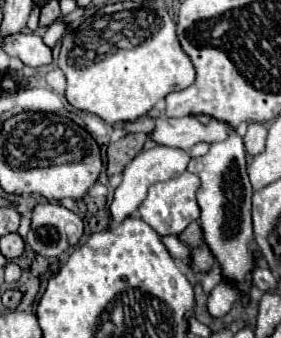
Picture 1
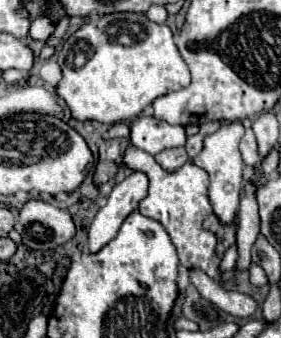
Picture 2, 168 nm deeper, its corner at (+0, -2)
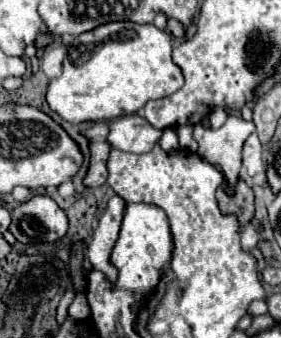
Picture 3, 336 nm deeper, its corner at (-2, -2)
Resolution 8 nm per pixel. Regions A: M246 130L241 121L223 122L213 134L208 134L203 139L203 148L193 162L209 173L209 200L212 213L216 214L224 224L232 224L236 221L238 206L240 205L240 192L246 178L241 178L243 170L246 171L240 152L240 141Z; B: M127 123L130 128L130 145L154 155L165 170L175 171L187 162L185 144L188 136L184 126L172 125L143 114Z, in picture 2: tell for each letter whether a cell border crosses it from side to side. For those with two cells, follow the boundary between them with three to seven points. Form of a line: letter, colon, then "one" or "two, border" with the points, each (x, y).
A: one
B: two, border (184, 147), (182, 145), (167, 147), (154, 155)

